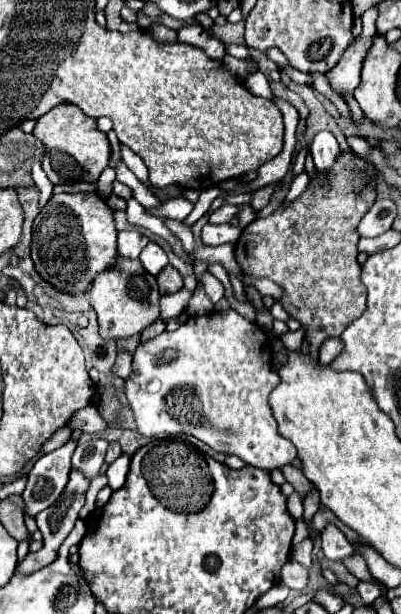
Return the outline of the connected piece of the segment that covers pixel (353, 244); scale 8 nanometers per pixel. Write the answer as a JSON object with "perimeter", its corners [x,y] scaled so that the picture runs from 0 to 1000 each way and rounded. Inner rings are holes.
{"perimeter":[[[880,244],[845,248],[840,267],[820,283],[825,287],[796,287],[786,277],[786,287],[771,293],[761,313],[741,326],[726,332],[701,332],[661,355],[636,355],[601,378],[601,388],[586,397],[586,423],[611,450],[671,453],[701,466],[706,482],[696,485],[696,495],[761,534],[761,550],[771,557],[781,586],[796,586],[796,567],[815,550],[850,547],[850,541],[910,508],[915,472],[895,456],[900,433],[890,427],[890,365],[930,336],[945,293],[940,274],[910,257],[890,254]]]}

